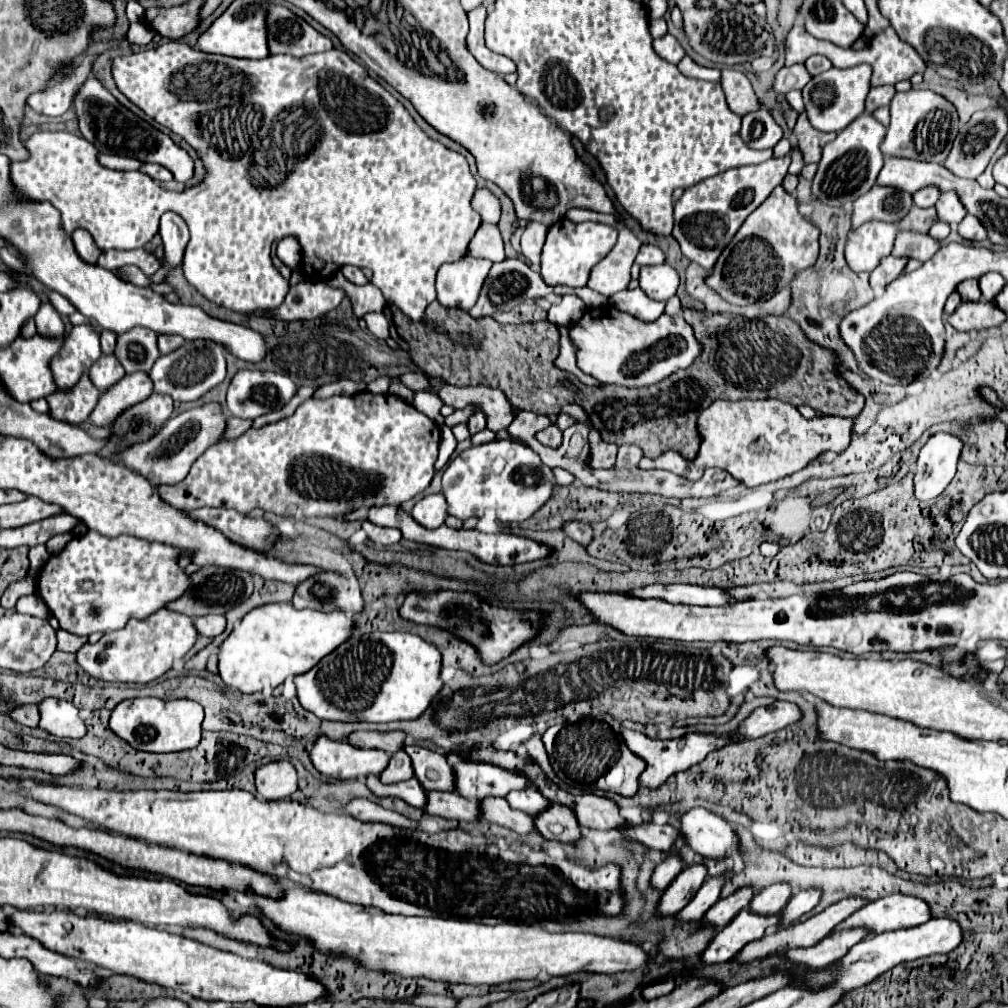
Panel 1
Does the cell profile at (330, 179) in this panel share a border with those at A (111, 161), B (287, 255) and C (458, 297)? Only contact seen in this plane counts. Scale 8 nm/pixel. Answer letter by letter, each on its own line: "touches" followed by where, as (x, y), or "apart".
A: touches (112, 168)
B: touches (298, 246)
C: touches (439, 269)

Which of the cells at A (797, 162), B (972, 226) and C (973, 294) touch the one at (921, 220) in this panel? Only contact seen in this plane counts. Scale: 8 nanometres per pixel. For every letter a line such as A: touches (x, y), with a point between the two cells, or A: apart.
A: apart
B: apart
C: apart

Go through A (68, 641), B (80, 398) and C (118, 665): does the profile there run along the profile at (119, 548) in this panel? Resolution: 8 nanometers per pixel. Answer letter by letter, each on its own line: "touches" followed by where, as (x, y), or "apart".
A: touches (73, 633)
B: apart
C: touches (135, 619)

